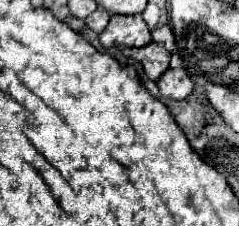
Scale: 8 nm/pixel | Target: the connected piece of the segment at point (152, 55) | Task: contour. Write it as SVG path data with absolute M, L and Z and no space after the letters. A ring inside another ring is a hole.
M151 42L141 48L123 48L123 54L135 58L143 66L147 78L151 80L157 80L169 68L171 54L161 42Z

